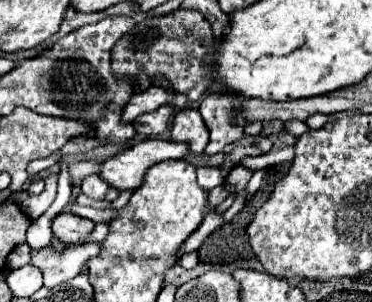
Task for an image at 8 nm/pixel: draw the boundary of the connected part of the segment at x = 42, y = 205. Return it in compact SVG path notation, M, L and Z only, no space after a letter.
M50 175L46 179L46 189L40 193L40 195L34 195L34 197L28 197L20 209L30 217L30 219L38 219L56 199L56 185L58 185L58 175Z

